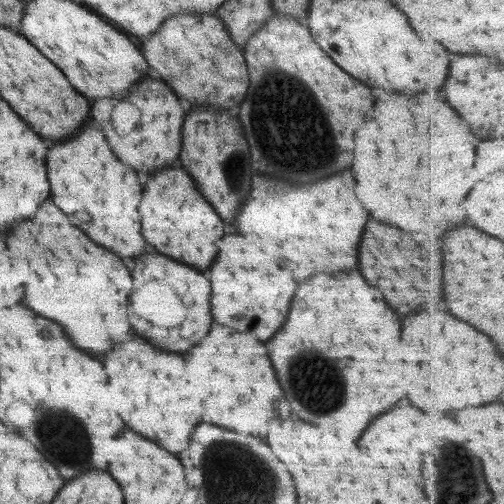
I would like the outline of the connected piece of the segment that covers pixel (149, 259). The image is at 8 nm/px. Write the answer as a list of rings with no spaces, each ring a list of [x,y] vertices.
[[[145,254],[143,258],[135,260],[135,266],[131,270],[131,278],[133,278],[133,282],[161,282],[161,284],[171,286],[173,292],[179,296],[181,304],[185,306],[185,312],[187,312],[187,316],[183,318],[183,322],[179,326],[173,326],[173,328],[159,328],[159,326],[153,326],[147,320],[129,316],[129,324],[131,324],[133,332],[137,336],[141,336],[145,342],[149,342],[151,346],[169,350],[169,352],[187,352],[191,346],[195,346],[209,332],[209,328],[211,328],[211,316],[209,316],[209,280],[205,280],[201,274],[197,274],[195,270],[191,270],[191,268],[183,266],[183,264],[177,264],[177,262],[173,262],[173,260],[165,258],[165,256]]]

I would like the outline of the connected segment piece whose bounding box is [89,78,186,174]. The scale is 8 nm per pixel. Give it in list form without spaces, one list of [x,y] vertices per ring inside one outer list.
[[[145,78],[139,84],[135,84],[123,98],[125,102],[133,104],[139,112],[141,112],[141,120],[137,124],[137,130],[131,130],[129,134],[115,134],[113,126],[111,126],[111,106],[93,106],[89,116],[93,118],[93,122],[101,128],[109,148],[113,150],[113,154],[117,156],[117,160],[121,160],[123,164],[131,166],[135,172],[143,172],[149,174],[153,170],[161,170],[161,168],[169,168],[173,162],[178,160],[178,154],[182,145],[181,129],[186,115],[186,106],[173,94],[163,82]]]

